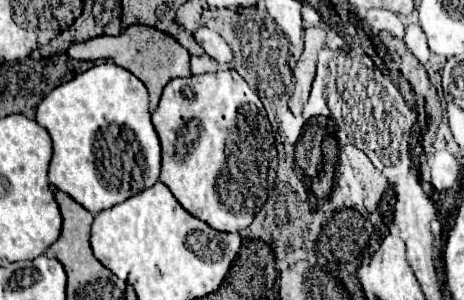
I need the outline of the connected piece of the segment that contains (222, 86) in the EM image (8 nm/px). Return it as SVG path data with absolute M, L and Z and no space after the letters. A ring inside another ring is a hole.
M235 69L193 75L187 79L171 79L163 89L161 103L151 119L163 149L161 181L173 191L175 199L191 215L197 215L217 231L237 233L249 227L267 201L269 173L273 183L277 167L277 149L263 103L257 99L257 93L247 85L247 81Z

